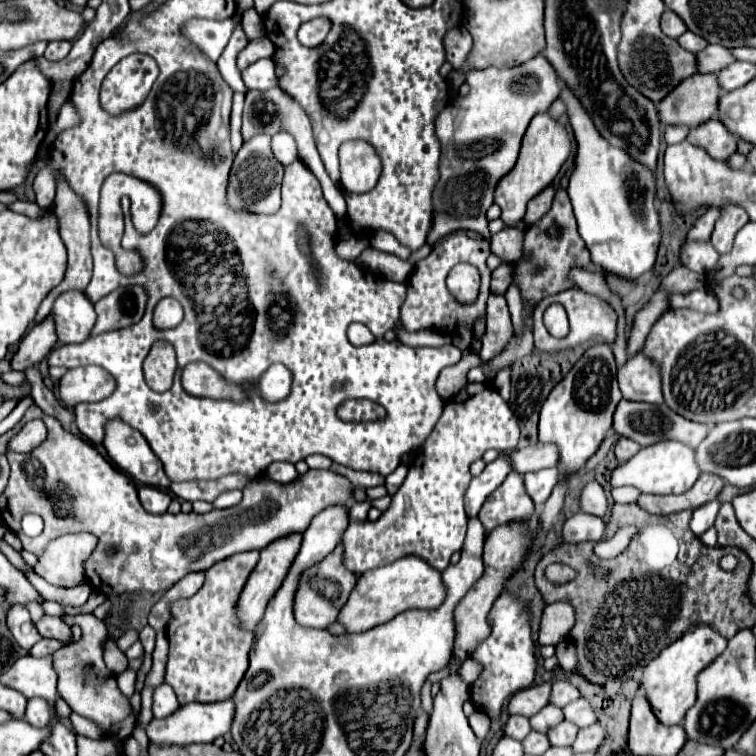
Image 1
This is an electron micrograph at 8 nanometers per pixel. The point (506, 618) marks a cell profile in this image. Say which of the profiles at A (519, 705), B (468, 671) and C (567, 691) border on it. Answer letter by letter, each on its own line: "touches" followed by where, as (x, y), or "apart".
A: touches (519, 691)
B: touches (479, 666)
C: apart

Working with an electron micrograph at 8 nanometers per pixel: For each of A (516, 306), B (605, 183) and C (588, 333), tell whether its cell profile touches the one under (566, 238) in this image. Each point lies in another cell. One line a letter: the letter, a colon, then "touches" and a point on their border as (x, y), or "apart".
A: touches (519, 289)
B: touches (578, 231)
C: touches (554, 294)

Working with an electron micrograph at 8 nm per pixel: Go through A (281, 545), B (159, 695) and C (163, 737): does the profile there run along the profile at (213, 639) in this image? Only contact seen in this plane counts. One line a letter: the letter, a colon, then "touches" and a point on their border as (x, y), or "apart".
A: touches (240, 594)
B: touches (174, 692)
C: touches (206, 702)

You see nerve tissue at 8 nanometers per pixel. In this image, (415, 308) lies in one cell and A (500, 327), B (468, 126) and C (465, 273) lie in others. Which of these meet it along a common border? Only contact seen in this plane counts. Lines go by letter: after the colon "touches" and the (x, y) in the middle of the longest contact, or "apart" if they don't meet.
A: touches (486, 303)
B: touches (448, 234)
C: touches (450, 290)

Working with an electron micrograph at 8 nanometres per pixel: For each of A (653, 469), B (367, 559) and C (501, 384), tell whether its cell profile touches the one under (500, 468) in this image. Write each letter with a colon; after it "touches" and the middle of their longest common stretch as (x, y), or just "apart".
A: apart
B: touches (463, 499)
C: apart

